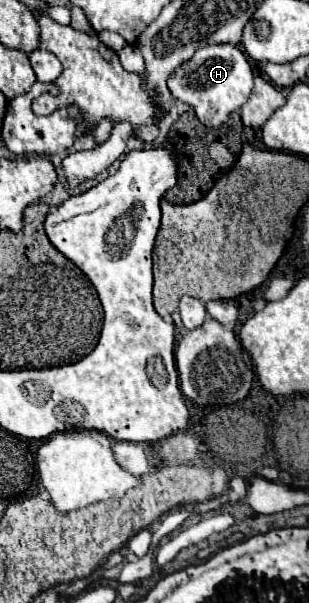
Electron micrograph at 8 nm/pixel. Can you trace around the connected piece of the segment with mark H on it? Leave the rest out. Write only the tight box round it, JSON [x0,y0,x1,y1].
[167,45,253,129]

